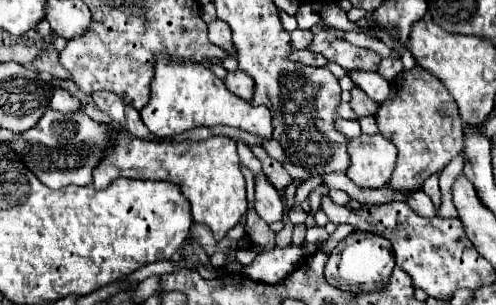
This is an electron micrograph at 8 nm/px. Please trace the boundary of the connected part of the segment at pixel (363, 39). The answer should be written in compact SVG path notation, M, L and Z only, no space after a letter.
M345 32L345 34L343 34L343 38L345 38L345 40L349 40L351 44L355 44L355 46L369 48L369 50L377 52L381 58L385 58L385 56L389 56L389 54L391 54L391 48L387 48L381 40L377 40L377 38L369 36L369 34L365 34L365 32Z

